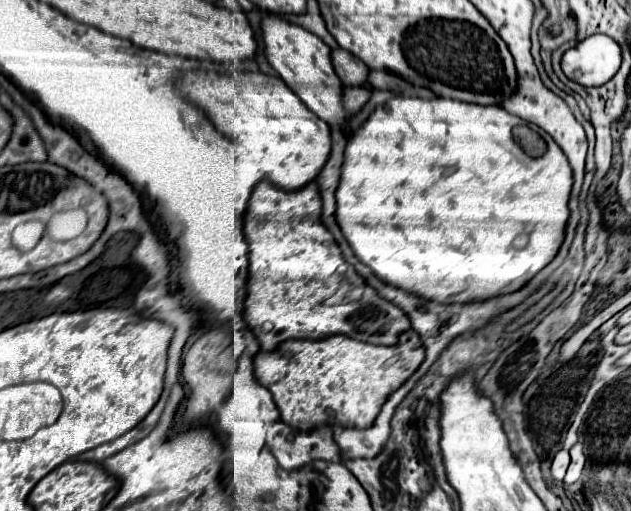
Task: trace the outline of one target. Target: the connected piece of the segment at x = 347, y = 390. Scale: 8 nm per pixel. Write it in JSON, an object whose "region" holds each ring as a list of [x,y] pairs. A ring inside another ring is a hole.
{"region":[[[410,329],[400,335],[400,343],[394,347],[378,347],[346,335],[332,335],[320,341],[284,341],[278,347],[278,355],[294,359],[294,367],[286,371],[286,379],[270,387],[272,399],[280,405],[280,419],[284,423],[310,429],[320,423],[366,429],[374,423],[388,395],[392,395],[422,363],[424,347],[418,333]]]}

